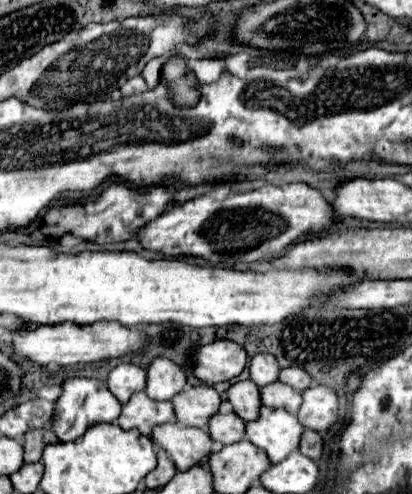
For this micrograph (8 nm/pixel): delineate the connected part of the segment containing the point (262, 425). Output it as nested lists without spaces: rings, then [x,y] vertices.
[[[261,408],[259,420],[247,422],[245,438],[255,446],[263,448],[273,464],[285,460],[291,452],[299,450],[301,434],[305,428],[297,420],[297,416],[289,414],[281,408]]]

